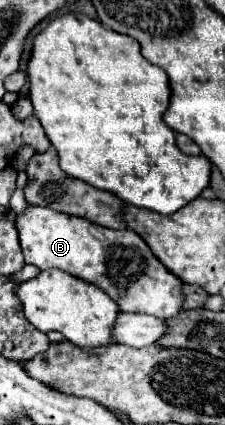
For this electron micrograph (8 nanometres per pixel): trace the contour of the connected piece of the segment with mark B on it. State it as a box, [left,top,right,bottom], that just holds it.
[16,206,184,320]

